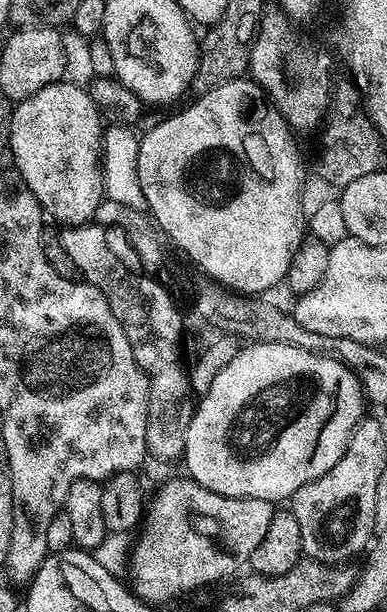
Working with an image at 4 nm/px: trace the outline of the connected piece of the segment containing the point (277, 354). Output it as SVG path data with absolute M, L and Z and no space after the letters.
M250 342L243 345L238 354L232 356L232 360L228 360L228 364L224 364L224 368L220 368L220 376L216 376L216 380L212 380L208 392L201 395L197 401L198 407L195 408L194 415L192 413L189 415L186 424L185 473L196 484L200 484L220 496L255 498L256 500L268 500L275 504L281 503L281 498L283 500L293 498L301 486L324 476L324 472L328 472L328 468L332 468L332 464L336 464L336 460L340 460L344 456L344 452L348 448L348 440L352 436L356 424L364 416L364 410L362 410L364 395L362 385L358 382L356 375L336 360L328 360L324 356L304 352L304 348L296 348L292 344Z

